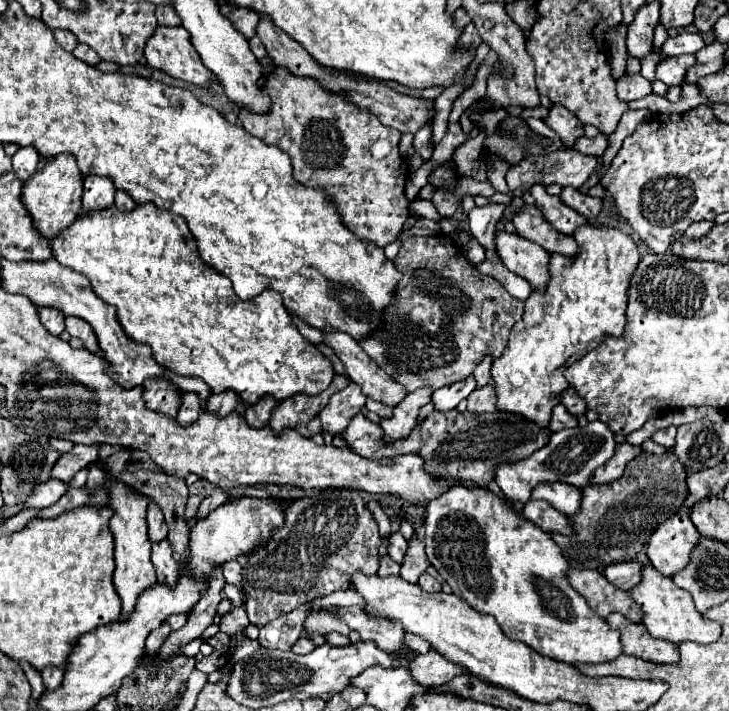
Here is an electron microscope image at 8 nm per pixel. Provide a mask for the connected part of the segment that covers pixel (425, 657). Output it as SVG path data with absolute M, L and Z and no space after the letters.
M429 650L427 654L419 654L409 668L413 678L417 678L417 682L423 686L441 686L447 684L451 678L469 672L463 666L455 666L453 670L453 662L449 662L445 656L437 654L435 650Z

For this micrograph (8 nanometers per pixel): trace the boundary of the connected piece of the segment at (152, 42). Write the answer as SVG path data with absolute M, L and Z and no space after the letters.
M159 26L147 40L145 58L149 66L167 72L173 78L207 88L211 82L209 70L191 44L191 36L183 26Z

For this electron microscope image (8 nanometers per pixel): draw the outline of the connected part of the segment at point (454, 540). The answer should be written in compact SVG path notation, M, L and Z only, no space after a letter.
M455 484L441 496L433 498L425 510L425 552L429 562L453 588L453 594L477 612L491 614L507 638L519 640L543 656L567 664L603 664L615 660L623 652L619 632L613 630L605 618L597 616L587 600L569 584L569 564L551 534L513 512L505 500L497 498L487 488Z

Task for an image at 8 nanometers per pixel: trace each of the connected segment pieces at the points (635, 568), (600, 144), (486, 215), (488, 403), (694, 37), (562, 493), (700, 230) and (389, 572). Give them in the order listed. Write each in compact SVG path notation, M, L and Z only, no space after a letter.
M631 560L631 562L609 566L605 570L605 578L621 590L631 590L641 582L641 572L643 572L643 564Z
M597 134L595 138L587 138L587 136L583 136L583 138L579 138L579 140L577 140L577 144L575 144L575 146L577 146L575 150L583 152L583 154L603 156L603 152L605 152L605 150L607 150L607 146L609 146L609 138L607 138L605 134Z
M487 204L483 208L473 208L467 214L473 238L477 238L481 246L485 246L487 260L493 260L493 262L499 260L493 246L495 246L495 232L497 232L495 226L503 216L503 210L505 210L505 204Z
M487 384L479 390L473 390L467 398L467 410L473 414L485 414L485 412L495 412L495 388L493 384Z
M685 32L685 34L679 34L675 38L669 38L661 50L665 56L679 56L679 54L695 54L699 52L701 48L705 46L705 40L701 38L701 34L697 32Z
M551 482L551 484L539 484L533 490L533 498L549 502L555 510L563 512L565 516L577 514L581 506L581 490L575 486L567 486L563 482Z
M695 222L685 230L687 238L703 238L713 228L713 222Z
M385 556L385 558L381 558L381 566L379 566L379 576L399 576L399 564L397 562L393 562L389 556Z

